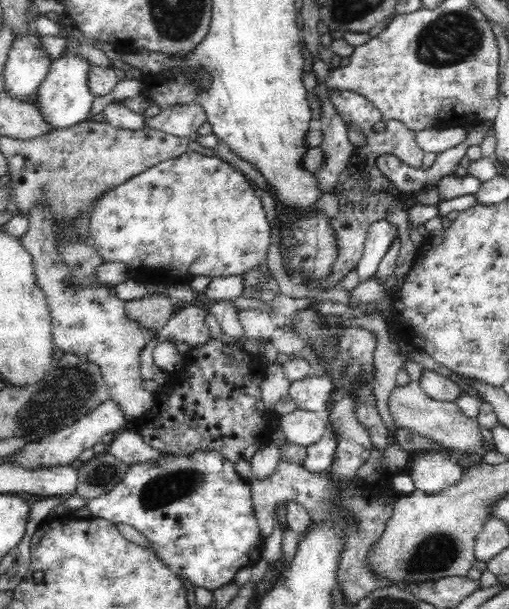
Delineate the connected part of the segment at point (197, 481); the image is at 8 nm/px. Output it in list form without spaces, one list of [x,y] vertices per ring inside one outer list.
[[[197,450],[195,454],[189,455],[169,454],[167,458],[157,459],[156,462],[129,465],[127,476],[125,476],[113,490],[108,491],[107,494],[99,495],[99,498],[86,501],[84,507],[87,509],[87,512],[89,512],[89,518],[105,519],[116,525],[125,523],[139,530],[139,532],[143,533],[143,535],[153,543],[153,548],[151,549],[155,551],[155,556],[159,557],[159,560],[163,561],[163,564],[167,564],[167,567],[169,567],[171,571],[175,571],[177,577],[181,577],[183,580],[189,579],[195,583],[195,586],[203,586],[203,588],[207,588],[207,590],[214,591],[216,588],[225,586],[225,584],[233,583],[233,576],[235,576],[235,572],[237,572],[241,566],[252,568],[255,566],[255,563],[257,563],[257,558],[261,558],[262,548],[257,550],[257,540],[261,538],[261,534],[255,517],[251,488],[249,488],[249,483],[245,484],[245,481],[236,474],[234,463],[223,458],[219,452],[203,452]]]

